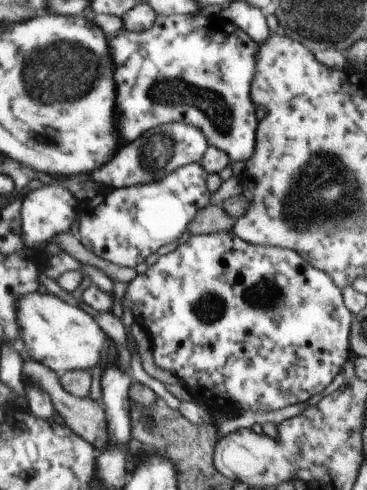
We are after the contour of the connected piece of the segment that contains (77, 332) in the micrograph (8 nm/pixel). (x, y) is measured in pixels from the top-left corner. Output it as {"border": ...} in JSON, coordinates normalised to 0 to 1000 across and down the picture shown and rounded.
{"border":[[[93,594],[54,602],[49,612],[52,690],[65,698],[60,731],[128,747],[155,763],[232,755],[267,745],[289,682],[223,629],[191,624],[131,596]]]}

